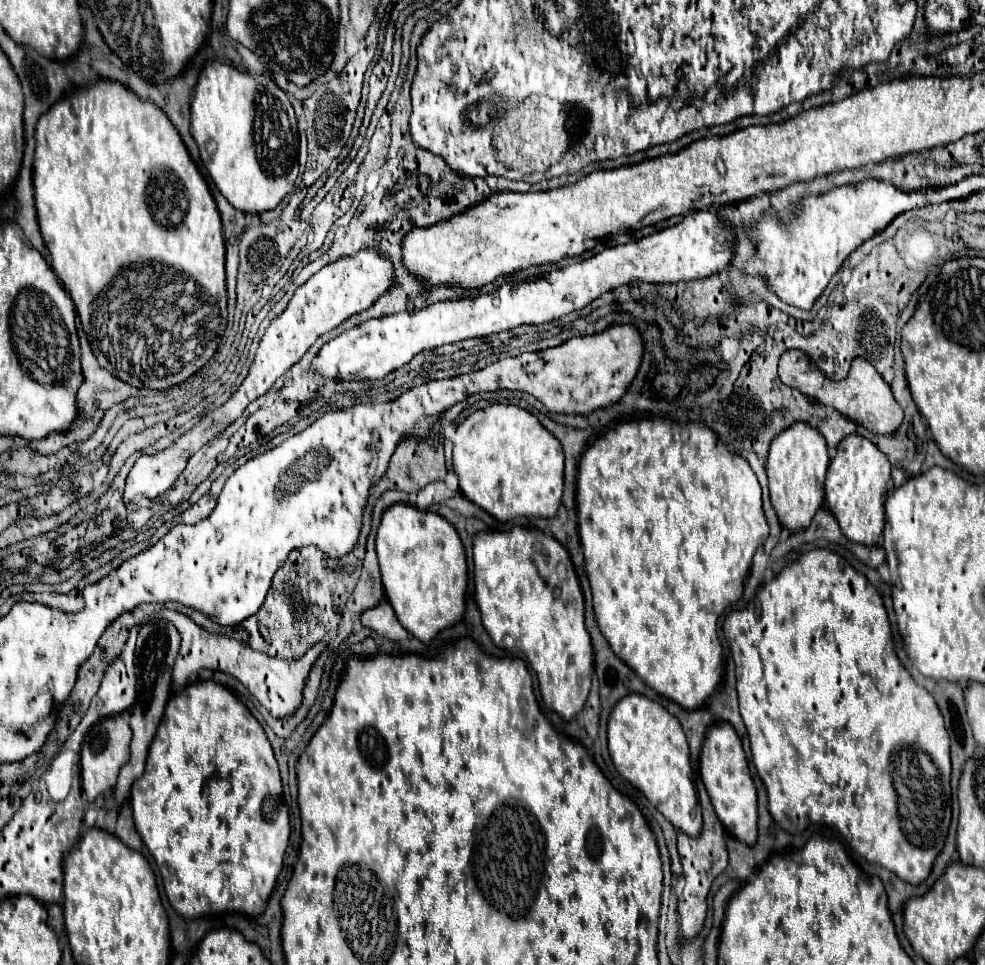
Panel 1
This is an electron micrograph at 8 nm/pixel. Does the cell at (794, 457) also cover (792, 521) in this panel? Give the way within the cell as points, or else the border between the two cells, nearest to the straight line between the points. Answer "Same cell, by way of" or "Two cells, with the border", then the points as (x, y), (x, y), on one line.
Same cell, by way of (799, 470), (795, 504)

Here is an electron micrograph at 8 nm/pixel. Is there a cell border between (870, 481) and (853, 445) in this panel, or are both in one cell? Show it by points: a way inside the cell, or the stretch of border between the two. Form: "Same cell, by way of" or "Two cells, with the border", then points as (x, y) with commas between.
Same cell, by way of (866, 481), (851, 458)

